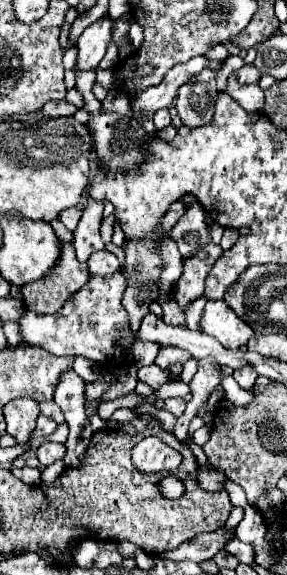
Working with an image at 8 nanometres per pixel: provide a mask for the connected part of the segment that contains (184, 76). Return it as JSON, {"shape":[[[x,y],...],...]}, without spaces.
{"shape":[[[207,56],[201,58],[191,58],[185,64],[173,66],[173,70],[169,70],[169,74],[165,74],[163,82],[157,86],[149,86],[149,90],[145,90],[143,94],[139,94],[131,106],[135,114],[149,114],[155,112],[159,108],[167,108],[173,104],[173,100],[177,98],[177,90],[189,82],[189,78],[193,78],[193,74],[199,74],[203,68],[211,68],[213,72],[219,72],[223,68],[221,60],[209,60]]]}

